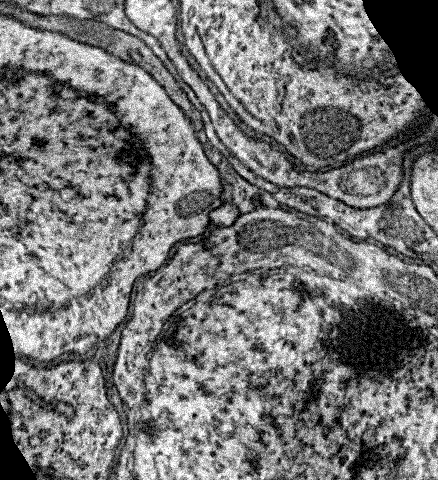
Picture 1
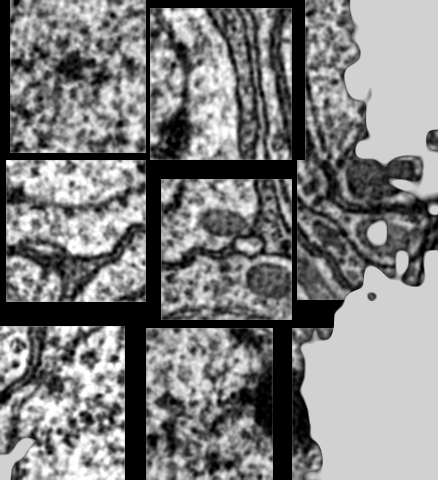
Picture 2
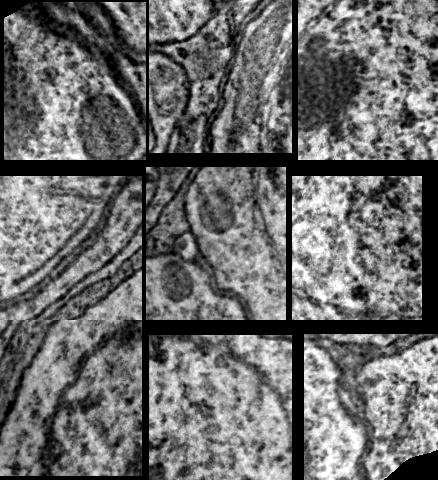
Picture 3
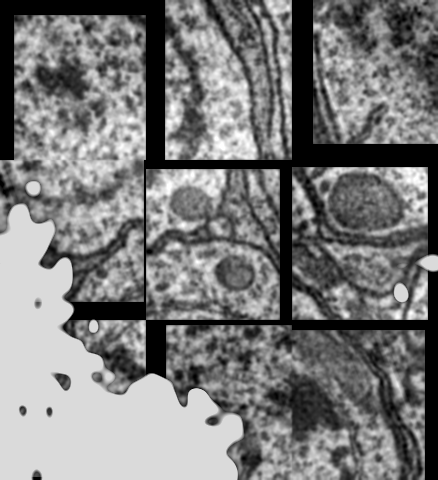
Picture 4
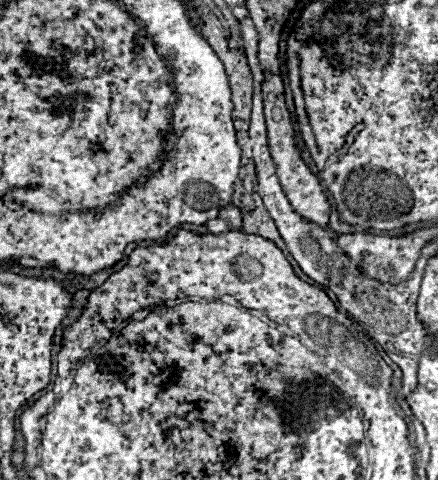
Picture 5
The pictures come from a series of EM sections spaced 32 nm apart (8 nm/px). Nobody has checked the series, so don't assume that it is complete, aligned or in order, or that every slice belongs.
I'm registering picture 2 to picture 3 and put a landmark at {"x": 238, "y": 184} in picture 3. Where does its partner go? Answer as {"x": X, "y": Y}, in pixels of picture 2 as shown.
{"x": 281, "y": 310}

